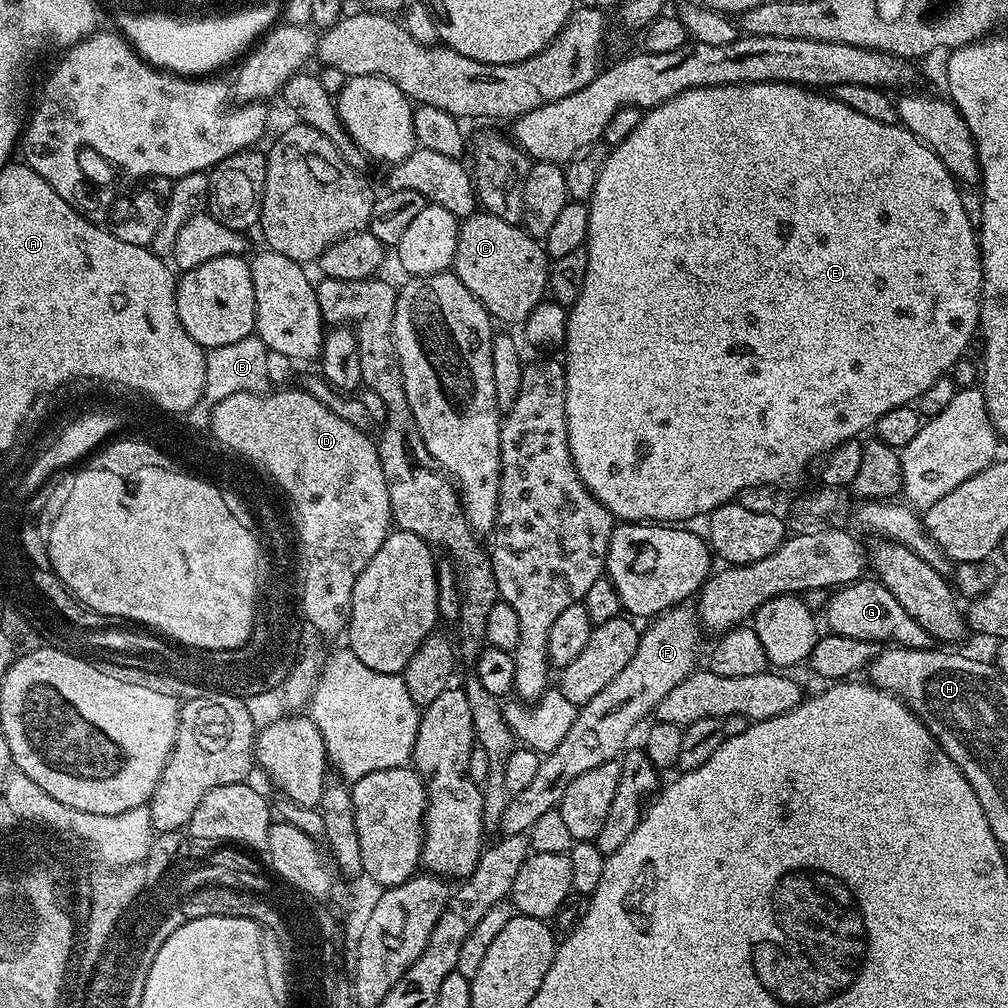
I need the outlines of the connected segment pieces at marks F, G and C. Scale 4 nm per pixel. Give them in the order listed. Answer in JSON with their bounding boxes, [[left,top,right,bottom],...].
[[498,606,700,836],[822,578,934,648],[454,210,550,326]]

